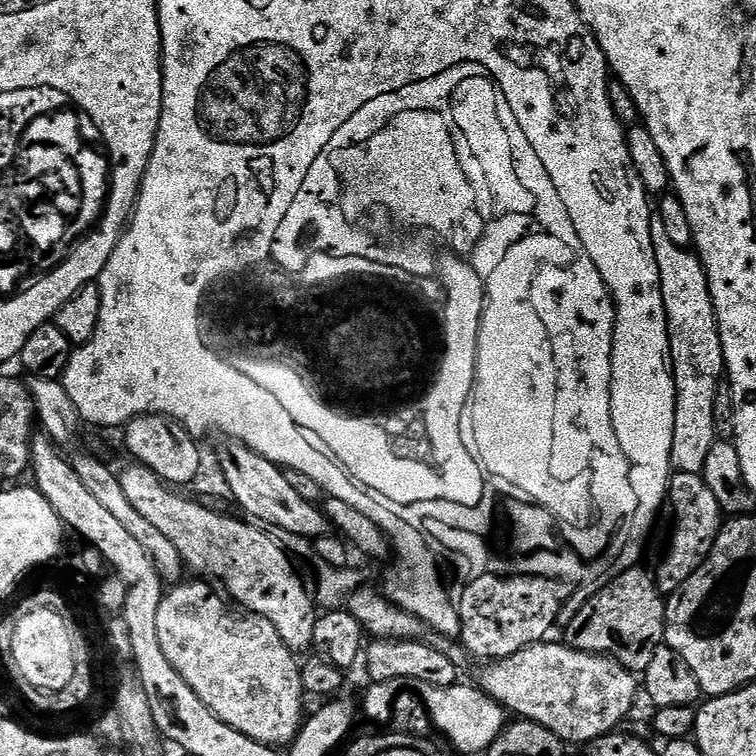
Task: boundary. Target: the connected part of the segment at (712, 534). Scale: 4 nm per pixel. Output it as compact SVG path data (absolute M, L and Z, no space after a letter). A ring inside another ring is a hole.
M676 472L671 477L667 499L672 500L672 516L676 519L676 525L672 528L672 541L669 542L668 549L665 550L664 557L660 560L660 565L654 568L654 579L656 587L660 589L661 593L671 594L678 591L683 583L694 574L696 568L714 546L720 529L726 523L726 513L720 509L718 498L714 498L710 486L706 486L703 475L698 472Z

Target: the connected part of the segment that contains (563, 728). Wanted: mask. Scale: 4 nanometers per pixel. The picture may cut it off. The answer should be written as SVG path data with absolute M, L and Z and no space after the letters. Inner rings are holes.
M541 642L531 644L528 648L518 650L518 654L510 654L506 658L483 665L478 687L491 700L496 700L513 717L538 722L538 726L546 726L546 730L554 730L565 745L580 744L586 746L594 738L607 732L617 731L620 724L632 712L638 696L638 680L633 672L626 670L617 660L609 656L595 656L589 652L579 652L563 642L548 644Z

